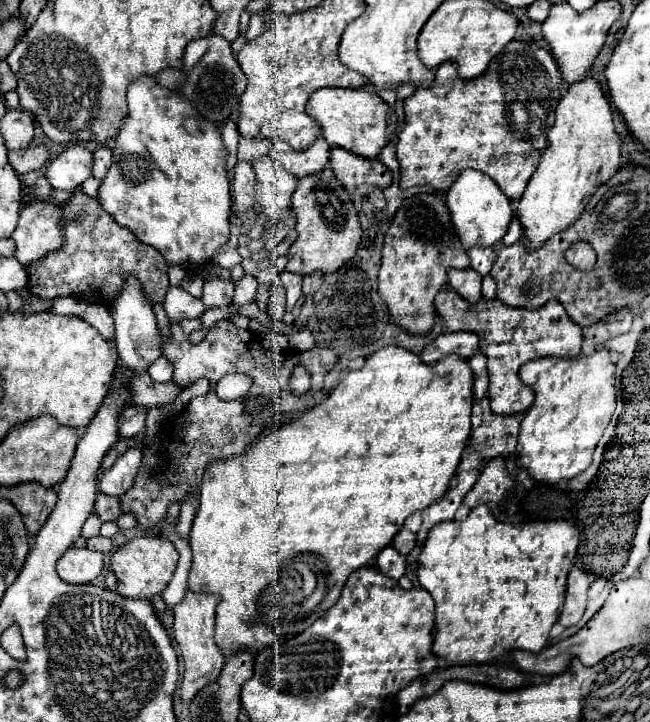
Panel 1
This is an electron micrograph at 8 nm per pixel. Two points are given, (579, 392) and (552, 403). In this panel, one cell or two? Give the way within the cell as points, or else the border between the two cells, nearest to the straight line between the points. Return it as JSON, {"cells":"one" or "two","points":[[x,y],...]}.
{"cells":"one","points":[[565,392]]}

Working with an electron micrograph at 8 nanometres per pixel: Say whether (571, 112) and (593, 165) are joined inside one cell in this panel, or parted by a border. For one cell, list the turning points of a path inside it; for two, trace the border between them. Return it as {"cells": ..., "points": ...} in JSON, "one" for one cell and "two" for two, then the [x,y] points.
{"cells":"one","points":[[588,139]]}

